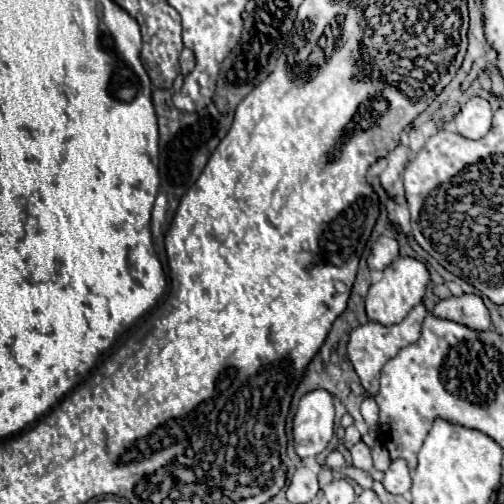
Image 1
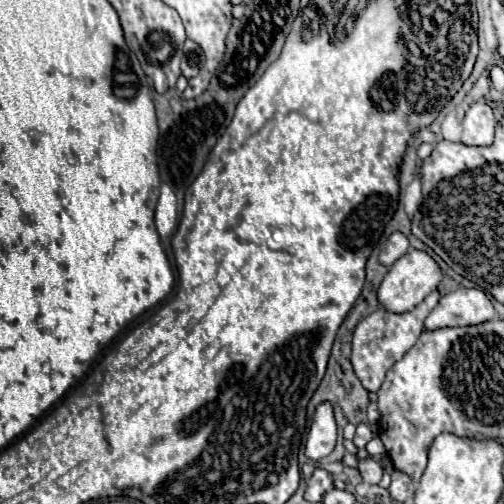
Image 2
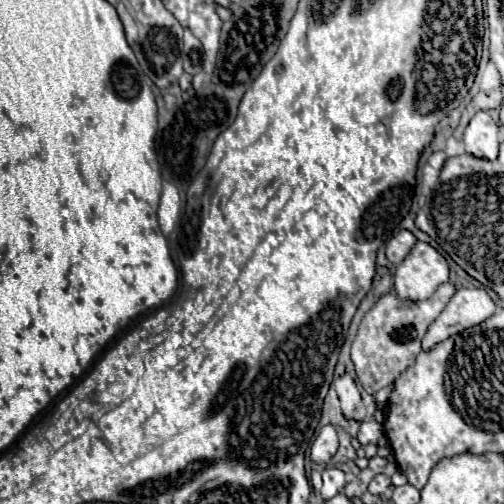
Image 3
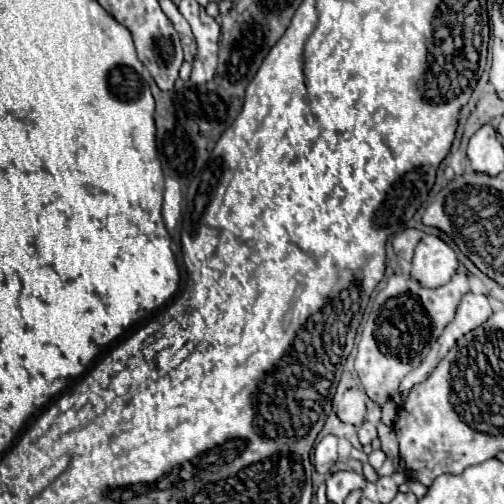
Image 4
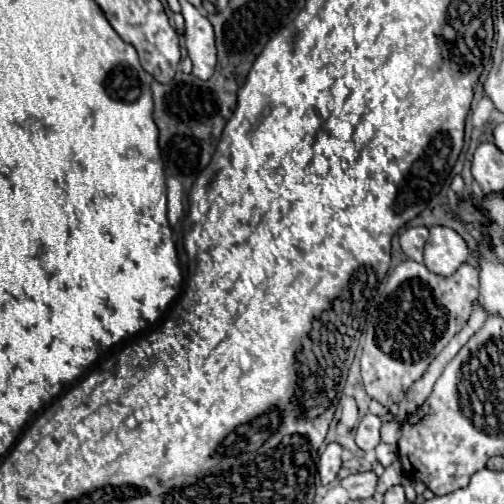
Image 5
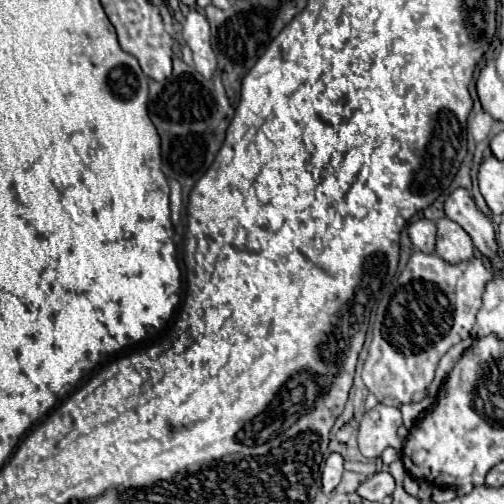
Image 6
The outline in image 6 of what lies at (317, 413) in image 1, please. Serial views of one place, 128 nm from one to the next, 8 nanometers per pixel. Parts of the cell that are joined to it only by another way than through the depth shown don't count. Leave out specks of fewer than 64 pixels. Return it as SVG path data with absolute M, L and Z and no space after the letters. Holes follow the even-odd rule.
M330 454L322 472L322 492L330 494L342 480L342 456L340 454Z

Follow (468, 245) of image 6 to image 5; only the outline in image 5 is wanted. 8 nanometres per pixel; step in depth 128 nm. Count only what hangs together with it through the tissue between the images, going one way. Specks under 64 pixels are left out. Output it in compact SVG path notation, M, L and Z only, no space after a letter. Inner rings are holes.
M432 226L428 242L424 246L424 264L428 270L440 276L450 276L470 256L464 238L446 226Z

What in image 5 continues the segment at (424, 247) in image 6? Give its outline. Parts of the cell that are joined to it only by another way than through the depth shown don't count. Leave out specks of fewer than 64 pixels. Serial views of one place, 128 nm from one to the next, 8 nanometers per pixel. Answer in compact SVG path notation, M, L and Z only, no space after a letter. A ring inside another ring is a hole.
M414 226L414 228L406 228L400 234L400 244L402 250L406 252L406 256L410 260L422 262L424 258L424 244L428 240L428 228L426 226Z

